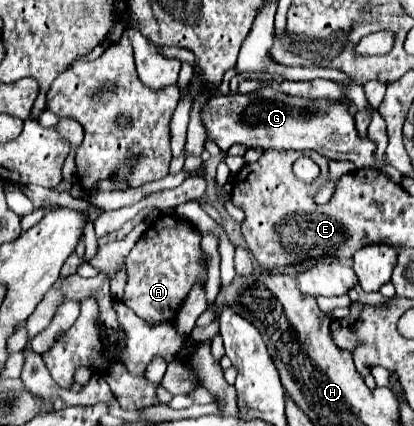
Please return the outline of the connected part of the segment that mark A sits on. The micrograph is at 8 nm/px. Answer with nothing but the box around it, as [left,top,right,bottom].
[121,216,201,322]

